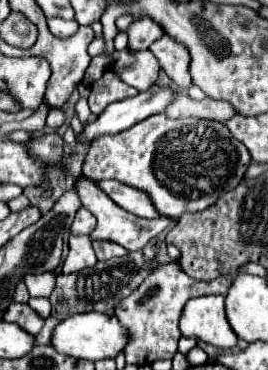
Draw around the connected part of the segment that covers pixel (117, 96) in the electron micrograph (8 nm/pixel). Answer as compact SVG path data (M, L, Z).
M106 70L102 74L102 78L92 84L88 104L90 104L92 114L98 116L98 114L102 114L106 110L108 104L130 98L130 96L136 96L136 94L138 94L138 90L132 90L130 86L124 86L120 82L120 78L116 78L110 70Z

